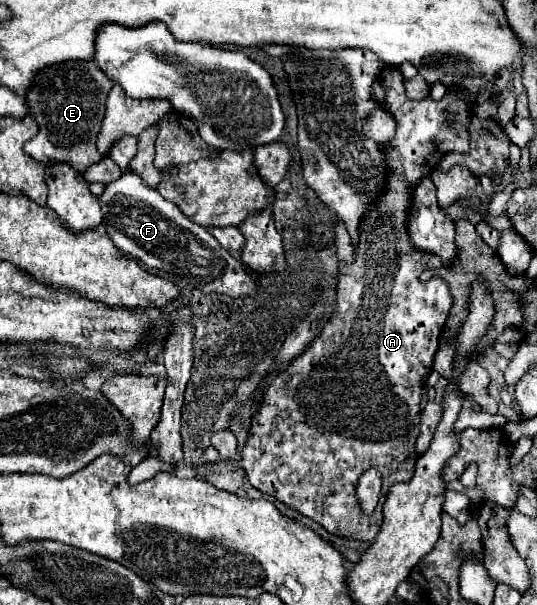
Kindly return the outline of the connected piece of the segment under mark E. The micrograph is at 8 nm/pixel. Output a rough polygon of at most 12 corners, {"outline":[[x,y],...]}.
{"outline":[[92,59],[38,71],[26,105],[40,133],[24,151],[78,173],[96,139],[110,79]]}

